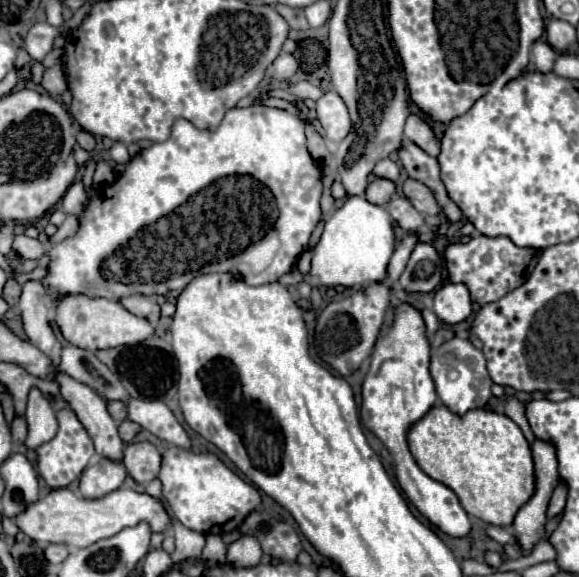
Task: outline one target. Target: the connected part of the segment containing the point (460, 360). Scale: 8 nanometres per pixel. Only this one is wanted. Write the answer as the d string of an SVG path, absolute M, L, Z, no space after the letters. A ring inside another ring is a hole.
M454 336L452 340L444 342L432 356L430 374L434 378L440 402L456 414L464 414L472 408L482 408L492 398L492 380L486 370L486 358L482 350L478 350L468 338ZM452 370L456 370L456 378L450 378Z

